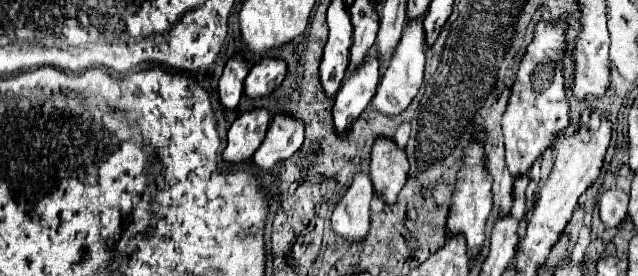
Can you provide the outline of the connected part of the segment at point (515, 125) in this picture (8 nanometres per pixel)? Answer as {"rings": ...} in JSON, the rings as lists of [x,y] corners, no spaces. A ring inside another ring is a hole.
{"rings":[[[539,22],[535,26],[535,38],[527,46],[525,58],[517,72],[517,80],[511,88],[509,108],[503,118],[505,136],[505,162],[509,174],[517,180],[525,176],[535,160],[551,146],[561,130],[569,126],[569,102],[563,92],[561,56],[565,52],[565,24]]]}

